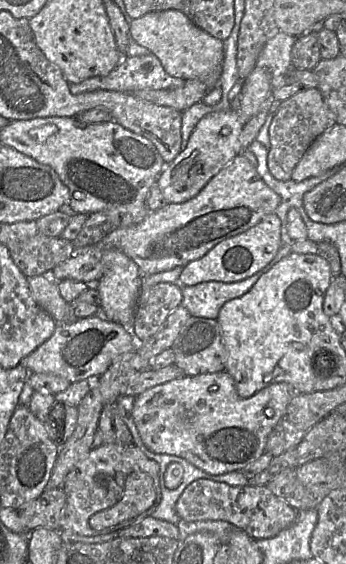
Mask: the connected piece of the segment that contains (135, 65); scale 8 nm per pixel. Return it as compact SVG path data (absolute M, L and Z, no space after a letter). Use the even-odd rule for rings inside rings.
M130 38L130 42L121 62L106 76L88 78L78 84L69 84L69 90L77 95L95 90L132 93L141 89L170 89L184 85L185 79L169 75L160 60L147 48L140 46Z

